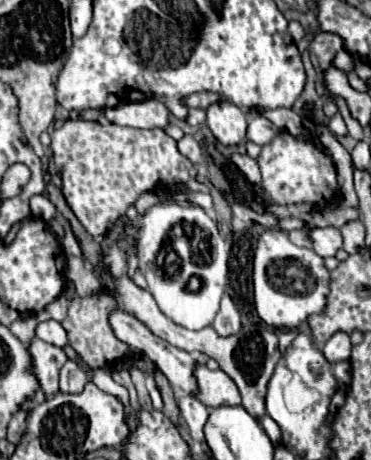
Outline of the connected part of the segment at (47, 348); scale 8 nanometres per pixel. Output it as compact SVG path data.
M38 337L32 339L32 343L28 345L30 357L32 357L32 373L38 379L40 389L44 391L46 397L52 397L54 393L58 393L58 373L60 367L66 363L66 355L60 347L50 345Z

